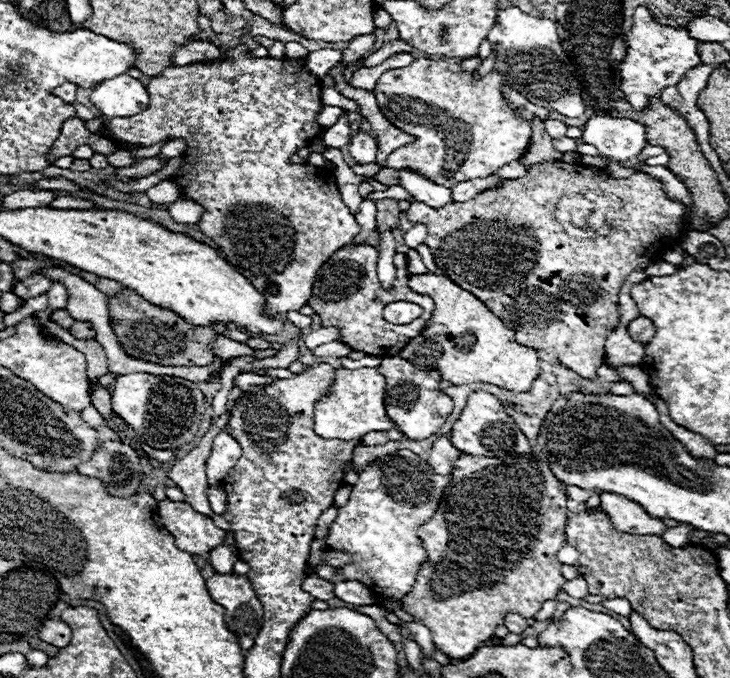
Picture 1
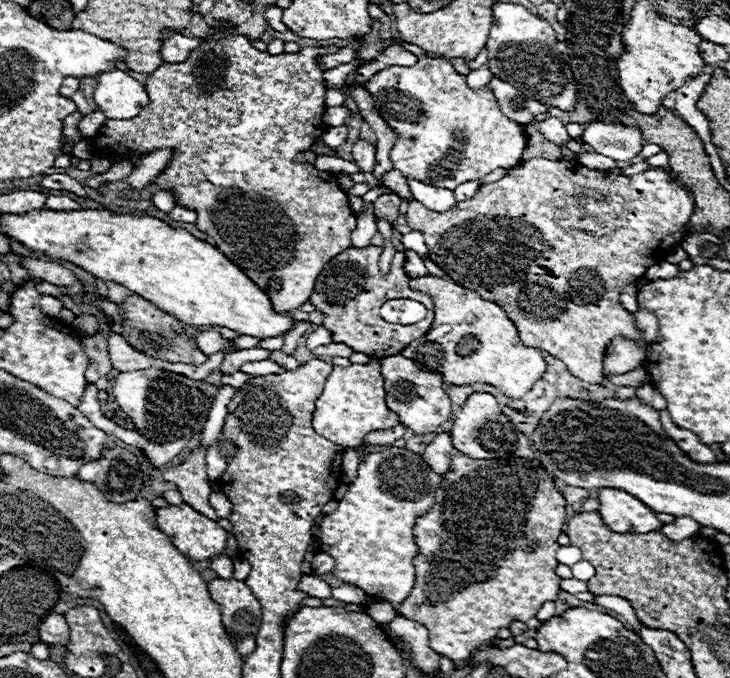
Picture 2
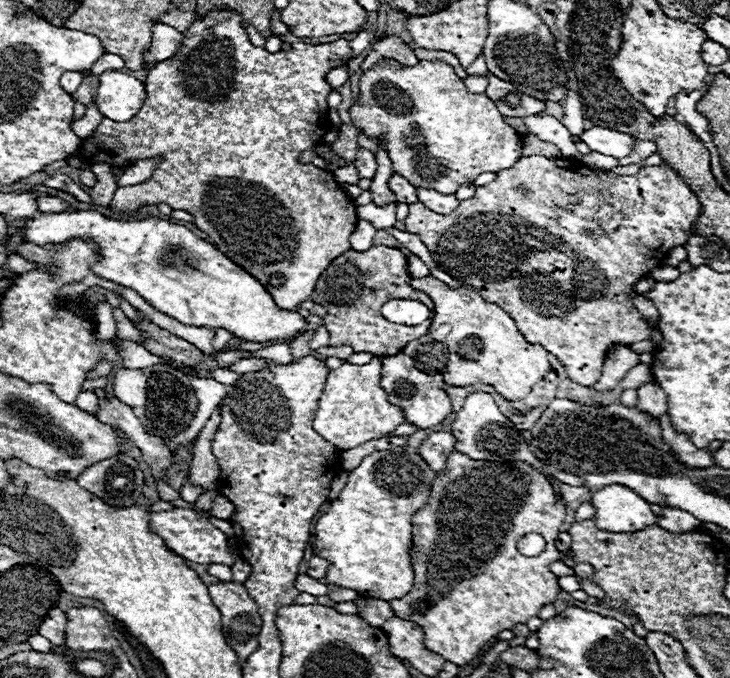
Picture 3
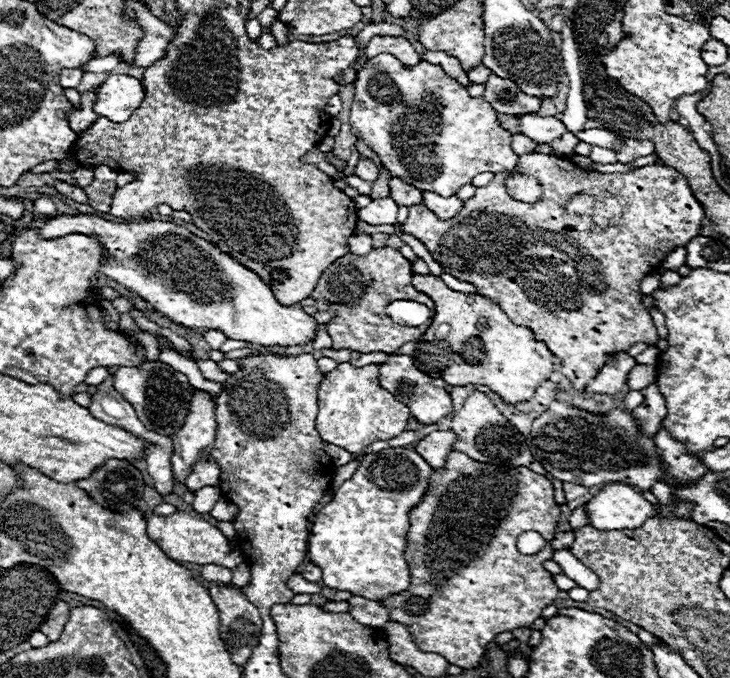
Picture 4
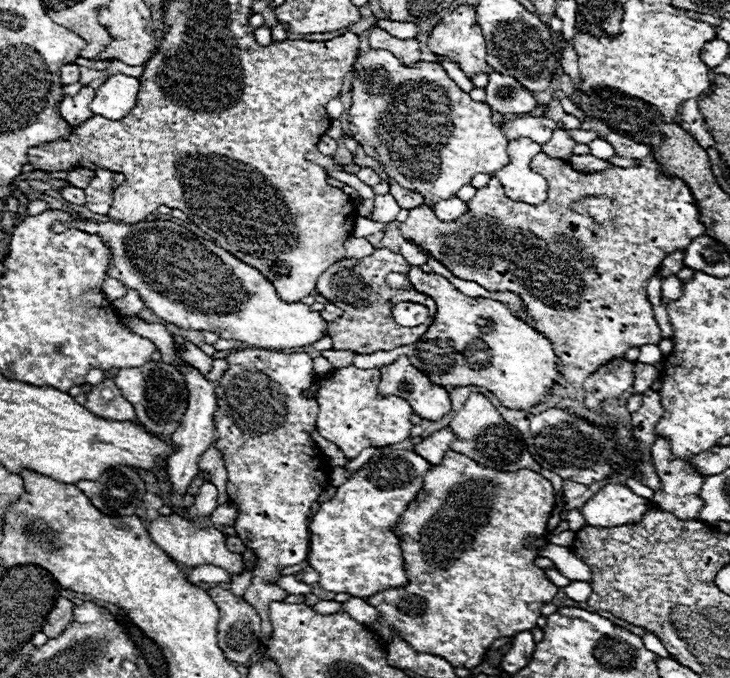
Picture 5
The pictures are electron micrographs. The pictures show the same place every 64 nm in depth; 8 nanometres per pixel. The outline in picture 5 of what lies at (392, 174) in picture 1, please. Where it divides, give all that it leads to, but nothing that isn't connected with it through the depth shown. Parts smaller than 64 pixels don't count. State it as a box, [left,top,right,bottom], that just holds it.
[390,180,424,210]

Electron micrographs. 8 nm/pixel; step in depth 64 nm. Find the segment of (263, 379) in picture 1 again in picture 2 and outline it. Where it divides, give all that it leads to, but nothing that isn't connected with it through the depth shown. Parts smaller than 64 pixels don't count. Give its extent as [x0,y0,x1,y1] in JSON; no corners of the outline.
[222,372,254,388]

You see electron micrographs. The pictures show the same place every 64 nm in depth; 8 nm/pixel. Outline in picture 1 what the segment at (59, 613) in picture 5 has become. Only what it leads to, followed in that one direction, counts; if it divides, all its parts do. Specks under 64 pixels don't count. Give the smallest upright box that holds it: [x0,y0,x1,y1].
[40,620,70,648]

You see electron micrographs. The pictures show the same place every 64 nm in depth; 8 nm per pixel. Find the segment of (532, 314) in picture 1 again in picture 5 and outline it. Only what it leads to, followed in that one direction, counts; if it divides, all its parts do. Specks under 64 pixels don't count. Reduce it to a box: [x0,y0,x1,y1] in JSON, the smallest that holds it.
[400,152,704,388]

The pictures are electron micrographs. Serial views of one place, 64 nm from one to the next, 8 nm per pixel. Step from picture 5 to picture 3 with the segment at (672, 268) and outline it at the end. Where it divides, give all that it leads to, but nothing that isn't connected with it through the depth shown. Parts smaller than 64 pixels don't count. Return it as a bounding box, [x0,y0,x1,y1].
[664,246,686,266]

